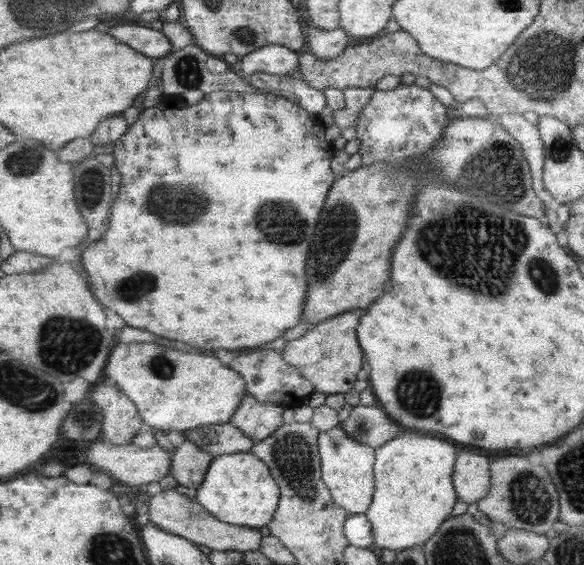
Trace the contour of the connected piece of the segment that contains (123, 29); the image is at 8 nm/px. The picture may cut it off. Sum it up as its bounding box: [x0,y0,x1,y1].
[108,25,174,60]

